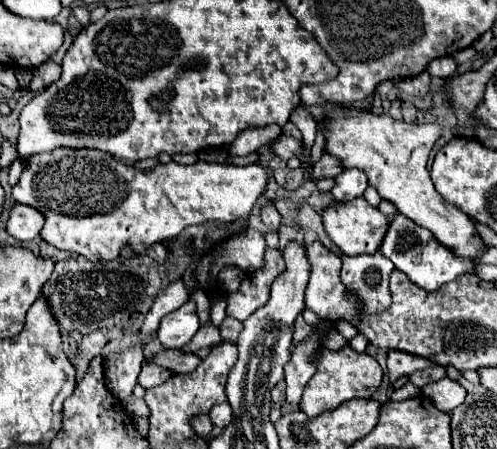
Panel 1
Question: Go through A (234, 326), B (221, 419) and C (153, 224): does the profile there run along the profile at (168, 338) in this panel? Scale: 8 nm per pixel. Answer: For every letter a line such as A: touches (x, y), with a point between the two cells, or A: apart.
A: apart
B: apart
C: apart

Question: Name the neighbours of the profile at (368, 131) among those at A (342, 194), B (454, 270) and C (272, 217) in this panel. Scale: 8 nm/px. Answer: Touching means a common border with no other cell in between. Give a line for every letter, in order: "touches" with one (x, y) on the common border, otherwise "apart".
A: touches (361, 170)
B: touches (434, 236)
C: apart

